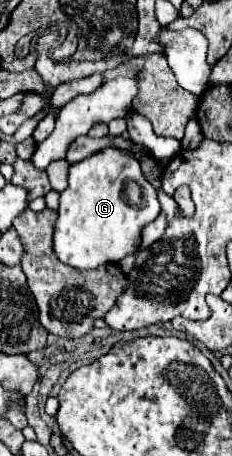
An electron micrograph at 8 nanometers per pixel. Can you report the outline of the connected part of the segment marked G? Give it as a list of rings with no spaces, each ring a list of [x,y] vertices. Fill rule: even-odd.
[[[106,147],[74,165],[70,165],[68,175],[68,187],[60,195],[60,207],[58,207],[58,221],[54,231],[54,251],[62,259],[62,263],[68,263],[78,269],[96,269],[104,263],[118,263],[128,253],[134,253],[140,245],[140,233],[142,229],[152,223],[162,213],[158,191],[150,185],[150,181],[144,177],[140,169],[140,161],[116,147]],[[126,196],[136,196],[136,203],[129,204]]]

